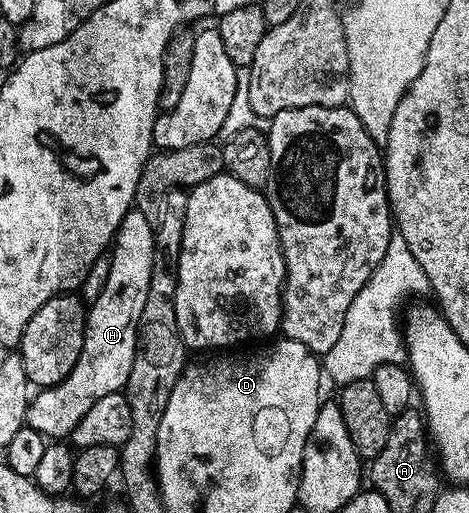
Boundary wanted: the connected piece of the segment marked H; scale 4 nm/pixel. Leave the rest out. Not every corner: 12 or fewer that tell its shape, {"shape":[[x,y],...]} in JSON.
{"shape":[[132,208],[91,302],[79,363],[32,394],[27,424],[65,439],[124,390],[151,287],[155,226]]}

